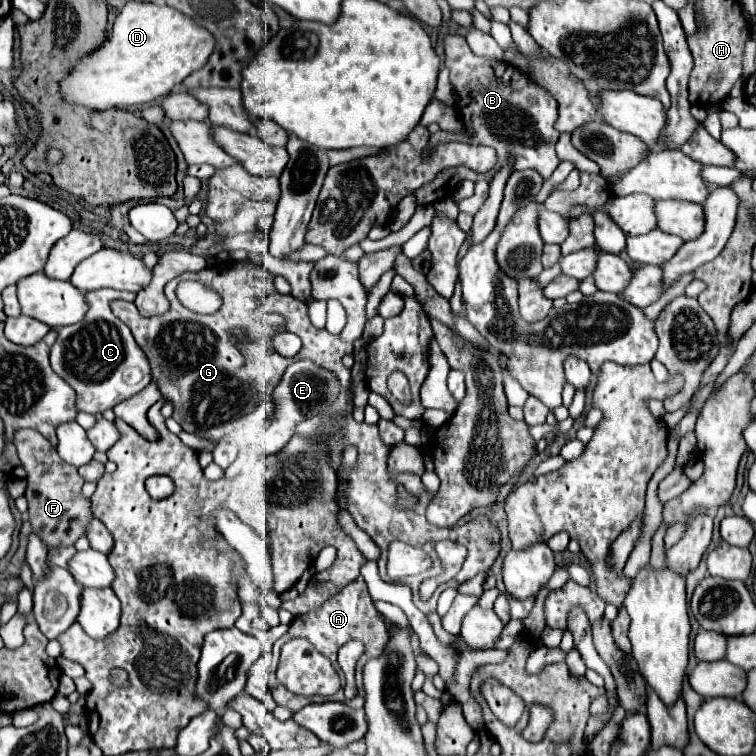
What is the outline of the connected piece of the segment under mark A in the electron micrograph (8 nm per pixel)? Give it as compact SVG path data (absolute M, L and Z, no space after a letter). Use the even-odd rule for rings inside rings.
M358 576L356 580L352 580L348 586L344 586L340 592L336 592L332 598L328 598L320 608L316 608L316 612L308 612L304 616L296 616L290 624L290 630L274 644L274 650L280 652L280 646L286 644L292 638L306 638L314 644L314 648L318 652L322 652L334 666L338 666L336 656L338 650L348 642L348 640L360 640L364 642L366 650L364 656L360 658L360 662L366 662L370 658L376 658L384 652L384 646L388 642L388 630L386 624L380 616L380 612L374 608L372 598L368 596L368 588L362 576Z

